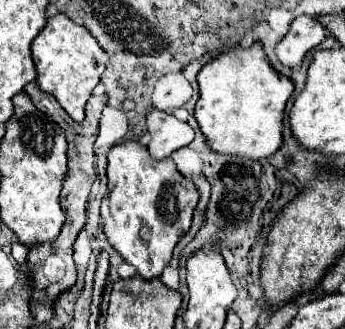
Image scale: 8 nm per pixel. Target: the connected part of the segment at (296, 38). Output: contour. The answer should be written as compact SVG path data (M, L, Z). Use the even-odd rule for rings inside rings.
M297 16L291 22L289 32L277 44L275 54L285 66L299 68L303 58L325 38L327 38L327 30L315 16Z

